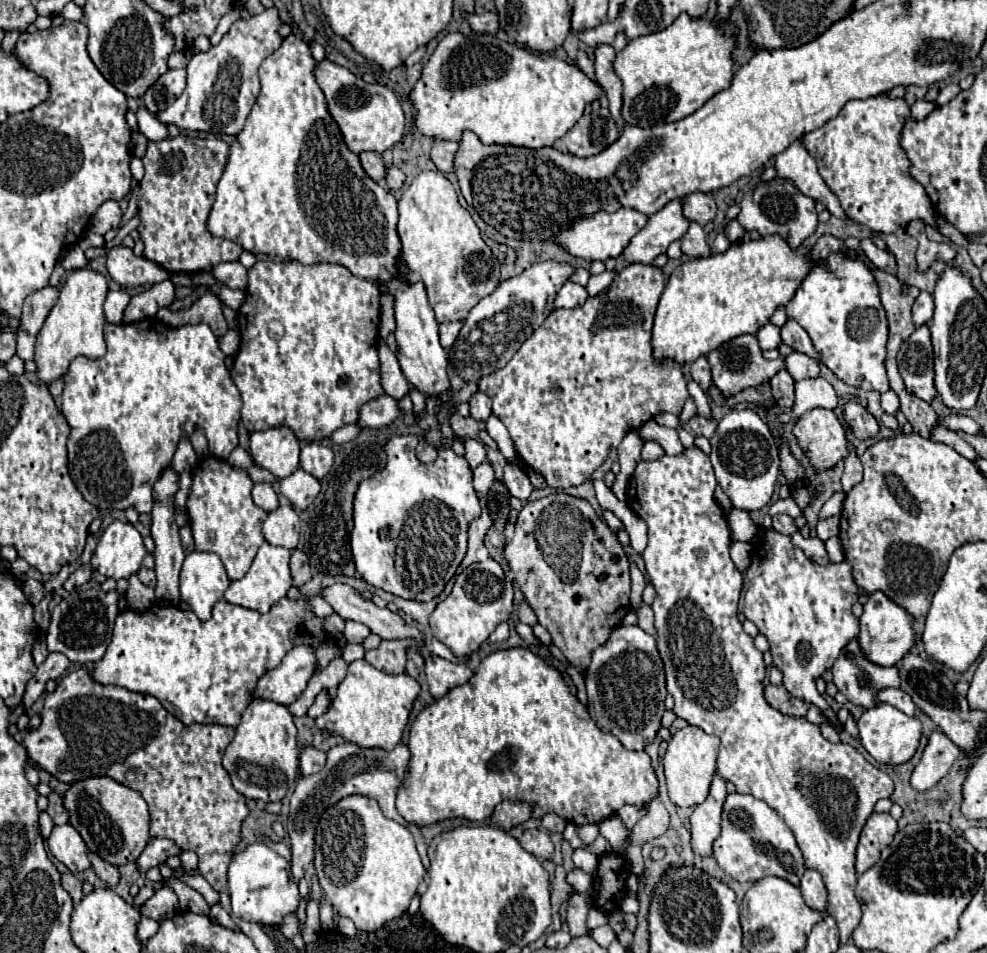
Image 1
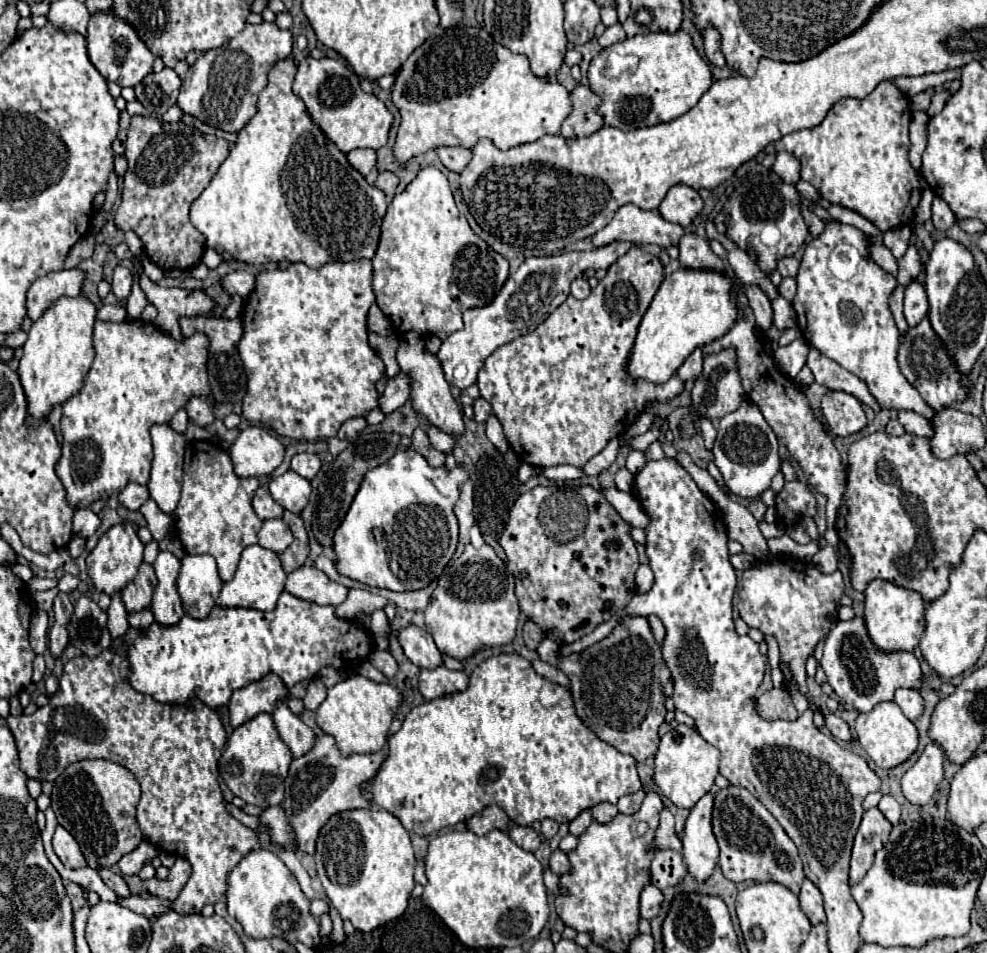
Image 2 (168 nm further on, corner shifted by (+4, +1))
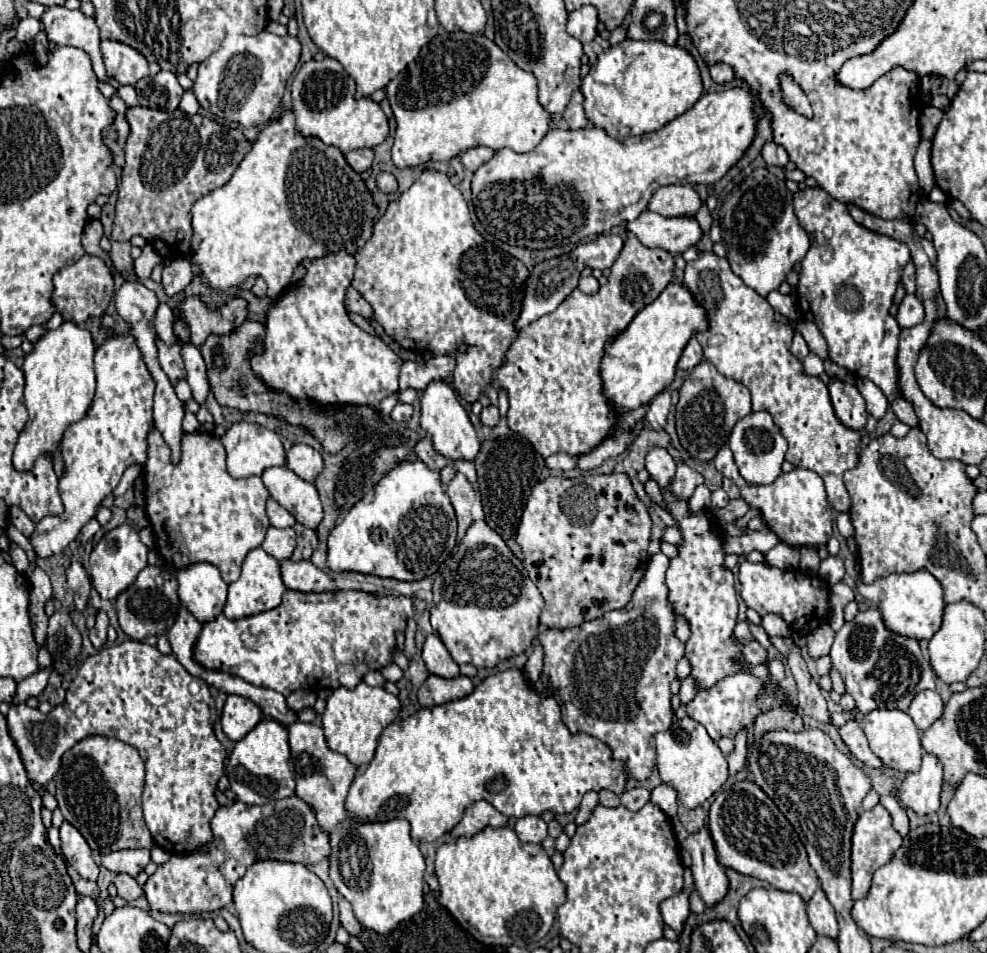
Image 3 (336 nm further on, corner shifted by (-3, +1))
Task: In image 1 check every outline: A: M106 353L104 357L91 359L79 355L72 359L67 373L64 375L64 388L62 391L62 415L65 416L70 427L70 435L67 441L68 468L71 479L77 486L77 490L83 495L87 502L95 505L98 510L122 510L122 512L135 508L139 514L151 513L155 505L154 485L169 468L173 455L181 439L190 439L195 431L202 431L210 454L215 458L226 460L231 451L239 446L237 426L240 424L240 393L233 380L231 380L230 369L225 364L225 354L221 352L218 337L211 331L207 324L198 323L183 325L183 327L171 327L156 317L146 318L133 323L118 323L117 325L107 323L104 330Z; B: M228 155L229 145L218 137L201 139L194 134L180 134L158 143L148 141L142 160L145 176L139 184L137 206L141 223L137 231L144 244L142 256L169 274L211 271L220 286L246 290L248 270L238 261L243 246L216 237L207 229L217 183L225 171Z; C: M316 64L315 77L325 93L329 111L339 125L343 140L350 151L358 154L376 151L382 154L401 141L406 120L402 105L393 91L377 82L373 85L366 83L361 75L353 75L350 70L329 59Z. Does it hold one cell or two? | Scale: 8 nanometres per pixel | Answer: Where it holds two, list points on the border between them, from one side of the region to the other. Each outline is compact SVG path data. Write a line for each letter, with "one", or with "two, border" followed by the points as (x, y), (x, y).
A: one
B: two, border (237, 261), (220, 262), (212, 271)
C: one

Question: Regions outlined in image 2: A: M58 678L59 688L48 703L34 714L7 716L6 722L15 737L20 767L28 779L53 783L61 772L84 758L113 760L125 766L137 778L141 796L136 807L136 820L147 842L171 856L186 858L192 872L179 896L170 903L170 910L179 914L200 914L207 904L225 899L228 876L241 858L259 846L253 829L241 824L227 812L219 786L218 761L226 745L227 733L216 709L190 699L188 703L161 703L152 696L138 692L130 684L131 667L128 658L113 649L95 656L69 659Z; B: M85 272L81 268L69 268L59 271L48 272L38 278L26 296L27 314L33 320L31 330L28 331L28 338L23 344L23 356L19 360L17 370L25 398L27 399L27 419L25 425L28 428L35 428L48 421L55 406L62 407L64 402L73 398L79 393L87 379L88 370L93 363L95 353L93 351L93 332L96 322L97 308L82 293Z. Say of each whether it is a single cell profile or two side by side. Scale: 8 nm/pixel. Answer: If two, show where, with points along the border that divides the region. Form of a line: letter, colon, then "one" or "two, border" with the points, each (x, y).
A: one
B: two, border (82, 293), (75, 297), (64, 296), (57, 299), (33, 321)

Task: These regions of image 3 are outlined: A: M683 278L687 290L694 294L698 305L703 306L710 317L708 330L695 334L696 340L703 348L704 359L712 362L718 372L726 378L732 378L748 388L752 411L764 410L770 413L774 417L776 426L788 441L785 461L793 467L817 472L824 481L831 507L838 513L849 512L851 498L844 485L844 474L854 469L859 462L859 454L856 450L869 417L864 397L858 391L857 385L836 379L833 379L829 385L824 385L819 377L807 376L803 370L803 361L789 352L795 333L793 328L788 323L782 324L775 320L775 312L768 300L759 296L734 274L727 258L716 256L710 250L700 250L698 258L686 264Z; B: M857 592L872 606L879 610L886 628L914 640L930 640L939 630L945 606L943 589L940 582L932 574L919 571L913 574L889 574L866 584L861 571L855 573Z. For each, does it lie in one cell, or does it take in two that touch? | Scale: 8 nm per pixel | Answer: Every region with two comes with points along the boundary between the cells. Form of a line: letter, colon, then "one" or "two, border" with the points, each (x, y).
A: two, border (827, 385), (828, 395), (835, 415), (847, 427), (862, 432)
B: one

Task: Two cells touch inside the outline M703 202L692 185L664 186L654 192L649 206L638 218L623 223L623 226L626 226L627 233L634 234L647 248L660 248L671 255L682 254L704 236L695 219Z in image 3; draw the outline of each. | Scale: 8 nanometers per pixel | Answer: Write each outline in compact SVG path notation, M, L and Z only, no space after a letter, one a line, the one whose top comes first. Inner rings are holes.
M671 185L658 188L652 195L647 209L666 215L667 218L693 218L703 202L692 185Z
M650 209L644 210L634 221L623 223L623 226L647 248L660 248L671 255L682 254L704 236L695 217L667 218Z

